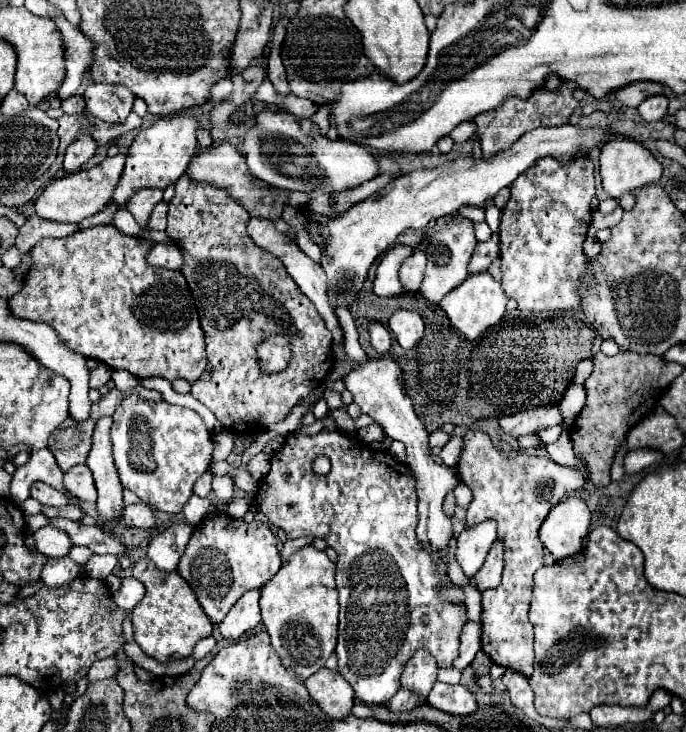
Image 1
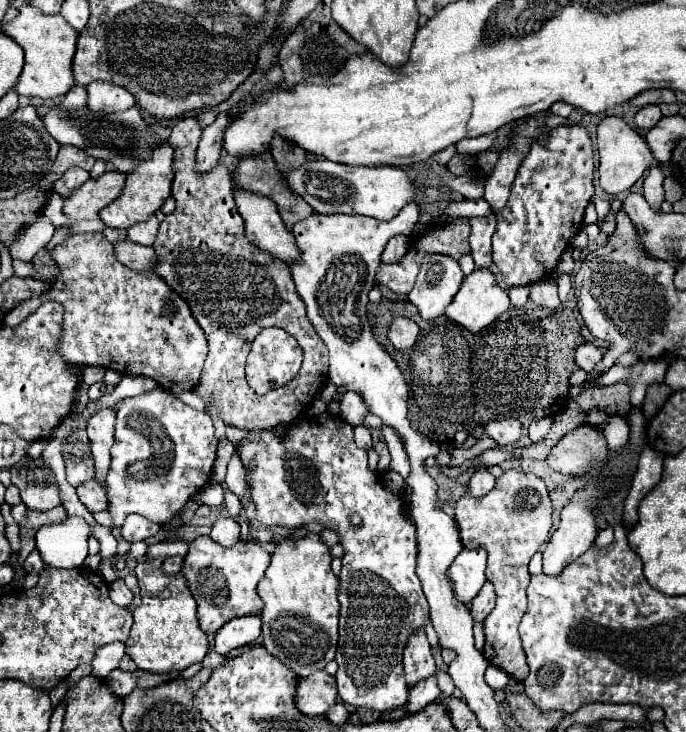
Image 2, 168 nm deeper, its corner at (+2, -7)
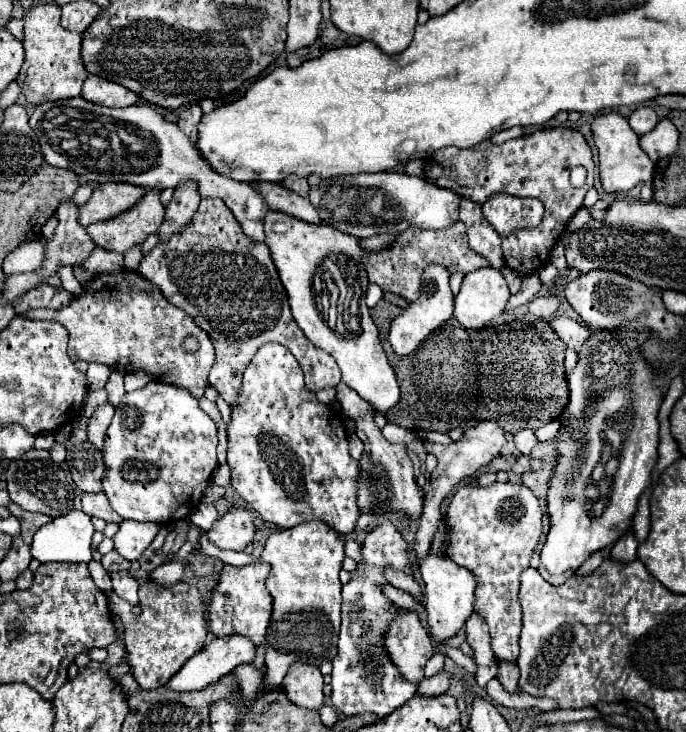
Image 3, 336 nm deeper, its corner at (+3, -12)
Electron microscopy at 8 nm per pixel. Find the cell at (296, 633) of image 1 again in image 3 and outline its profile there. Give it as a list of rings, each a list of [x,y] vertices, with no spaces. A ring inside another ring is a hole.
[[[302,522],[288,530],[274,532],[266,540],[262,560],[272,566],[266,588],[274,598],[274,612],[266,634],[266,674],[262,688],[274,690],[280,688],[292,662],[302,660],[320,666],[322,660],[334,658],[340,630],[342,584],[338,572],[344,562],[344,536],[326,522]]]

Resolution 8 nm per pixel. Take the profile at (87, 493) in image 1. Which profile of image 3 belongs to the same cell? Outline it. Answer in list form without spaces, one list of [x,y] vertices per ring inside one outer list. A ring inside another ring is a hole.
[[[96,492],[96,494],[82,494],[82,510],[90,516],[98,516],[104,522],[114,522],[120,524],[122,518],[112,510],[112,506],[108,504],[108,498],[104,496],[104,492]]]

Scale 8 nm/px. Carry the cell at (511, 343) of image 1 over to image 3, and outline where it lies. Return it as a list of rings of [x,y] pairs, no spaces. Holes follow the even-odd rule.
[[[382,300],[370,310],[370,316],[378,326],[384,352],[402,392],[400,402],[386,412],[386,418],[402,428],[414,430],[420,426],[424,430],[448,432],[452,428],[468,430],[476,422],[494,420],[506,434],[516,434],[522,428],[536,430],[556,420],[568,404],[564,374],[566,346],[548,328],[546,320],[514,320],[482,330],[466,330],[450,318],[412,356],[400,358],[392,352],[386,338],[390,318],[382,318]]]

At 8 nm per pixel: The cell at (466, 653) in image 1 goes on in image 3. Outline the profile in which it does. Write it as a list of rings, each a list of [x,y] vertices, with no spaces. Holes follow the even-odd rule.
[[[434,654],[434,656],[428,660],[426,668],[424,668],[424,678],[434,676],[434,674],[440,672],[442,668],[444,668],[444,656],[442,656],[442,654]]]

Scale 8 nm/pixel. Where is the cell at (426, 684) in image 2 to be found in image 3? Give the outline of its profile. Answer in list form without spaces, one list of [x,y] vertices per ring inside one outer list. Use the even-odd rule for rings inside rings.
[[[442,670],[436,676],[422,680],[418,684],[418,694],[420,696],[438,696],[438,694],[444,694],[450,688],[450,680],[452,680],[452,676],[446,670]]]

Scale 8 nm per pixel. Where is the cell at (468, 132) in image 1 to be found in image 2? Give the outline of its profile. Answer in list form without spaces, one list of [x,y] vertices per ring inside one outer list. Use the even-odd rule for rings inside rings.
[[[489,133],[489,135],[479,135],[479,137],[473,137],[473,139],[463,139],[461,143],[457,143],[457,151],[459,153],[469,153],[469,155],[477,155],[481,151],[487,151],[491,145],[493,145],[493,139],[495,139],[495,133]]]

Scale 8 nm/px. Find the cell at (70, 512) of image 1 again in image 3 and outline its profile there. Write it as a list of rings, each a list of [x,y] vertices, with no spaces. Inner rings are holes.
[[[8,504],[8,510],[10,510],[12,516],[18,518],[20,526],[22,526],[22,536],[24,536],[26,544],[32,544],[32,538],[34,538],[36,530],[52,520],[52,518],[48,518],[44,514],[38,514],[38,512],[26,512],[26,510],[22,510],[16,504]]]

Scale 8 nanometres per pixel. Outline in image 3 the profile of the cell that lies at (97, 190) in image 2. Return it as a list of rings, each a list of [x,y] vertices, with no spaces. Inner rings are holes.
[[[98,184],[92,192],[92,198],[88,204],[80,208],[78,222],[86,228],[94,222],[110,220],[130,208],[134,208],[142,196],[146,194],[146,188],[134,186],[134,184]]]

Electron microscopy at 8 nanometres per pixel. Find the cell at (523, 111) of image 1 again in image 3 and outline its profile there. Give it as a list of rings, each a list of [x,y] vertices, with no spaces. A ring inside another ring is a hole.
[[[496,194],[482,204],[482,214],[498,234],[508,236],[516,230],[536,228],[544,216],[544,206],[540,200]]]

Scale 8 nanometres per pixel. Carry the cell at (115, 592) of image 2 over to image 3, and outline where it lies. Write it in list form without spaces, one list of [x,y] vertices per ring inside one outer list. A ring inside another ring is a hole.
[[[112,572],[112,590],[128,600],[132,606],[138,604],[138,582],[130,572]]]

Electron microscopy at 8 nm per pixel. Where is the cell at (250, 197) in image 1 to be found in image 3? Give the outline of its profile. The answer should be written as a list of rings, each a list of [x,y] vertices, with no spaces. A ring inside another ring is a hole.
[[[260,182],[258,190],[266,198],[270,210],[284,212],[288,216],[300,218],[300,220],[310,222],[310,224],[322,224],[322,220],[318,216],[318,210],[308,202],[308,198],[302,198],[294,192],[288,192],[282,184],[264,184],[264,182]]]

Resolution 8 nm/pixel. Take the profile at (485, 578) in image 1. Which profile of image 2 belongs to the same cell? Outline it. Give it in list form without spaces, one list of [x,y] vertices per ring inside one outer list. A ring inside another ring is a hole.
[[[487,581],[481,591],[477,593],[477,597],[471,601],[471,615],[475,621],[483,621],[485,615],[495,607],[495,591],[493,591],[493,583]]]

